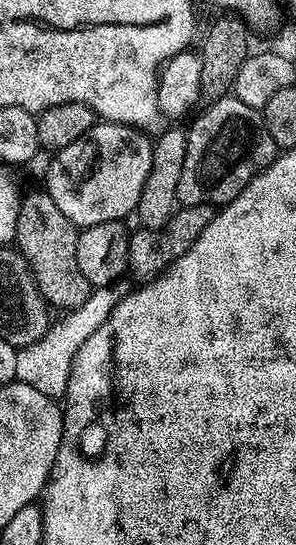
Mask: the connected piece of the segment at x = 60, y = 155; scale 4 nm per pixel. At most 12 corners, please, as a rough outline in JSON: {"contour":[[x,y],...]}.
{"contour":[[97,121],[50,156],[76,228],[136,214],[152,140]]}

